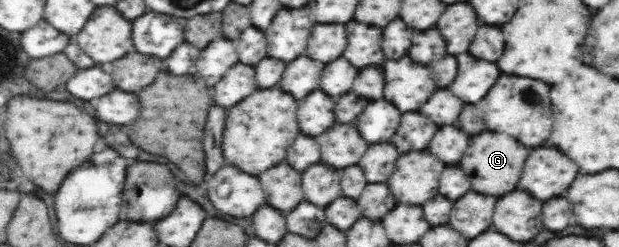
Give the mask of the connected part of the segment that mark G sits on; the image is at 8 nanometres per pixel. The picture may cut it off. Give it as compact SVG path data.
M481 133L471 139L469 149L465 151L463 159L459 161L459 167L467 173L473 191L483 195L495 195L501 197L509 191L513 191L521 179L525 159L529 155L529 149L519 145L519 141L511 139L509 135L495 135L495 133Z

